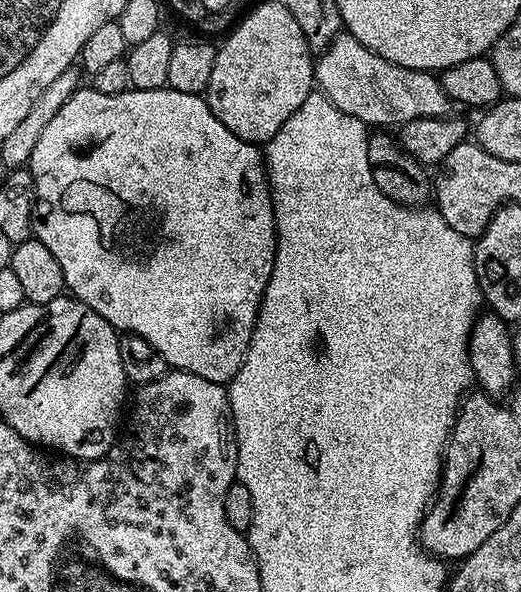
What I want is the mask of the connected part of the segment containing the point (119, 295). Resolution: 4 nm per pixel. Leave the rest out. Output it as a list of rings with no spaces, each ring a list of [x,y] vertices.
[[[82,86],[72,94],[72,98],[68,98],[68,102],[64,102],[64,106],[60,106],[56,118],[48,122],[44,134],[32,149],[28,169],[34,179],[33,235],[48,246],[60,262],[69,295],[96,310],[96,314],[119,333],[144,338],[144,342],[148,342],[148,346],[152,346],[154,353],[171,369],[200,374],[200,378],[208,378],[208,382],[229,385],[246,357],[278,245],[263,149],[236,138],[236,134],[232,134],[216,114],[212,114],[208,102],[199,94],[184,94],[169,86],[158,89],[131,87],[118,94],[100,94],[94,87]]]

